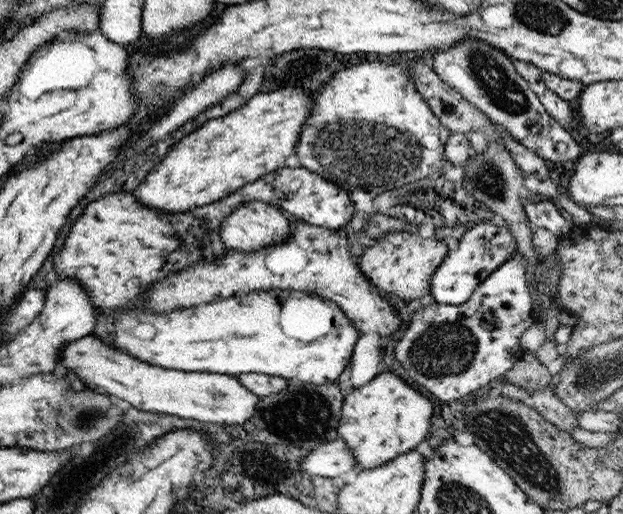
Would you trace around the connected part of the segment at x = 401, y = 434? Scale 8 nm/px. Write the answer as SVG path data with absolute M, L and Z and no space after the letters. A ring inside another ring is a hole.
M393 372L378 374L369 384L351 390L351 394L347 394L343 400L337 433L352 450L358 464L357 467L363 471L389 463L396 456L413 450L419 443L427 440L430 435L431 420L434 420L433 402L427 396L414 390Z

